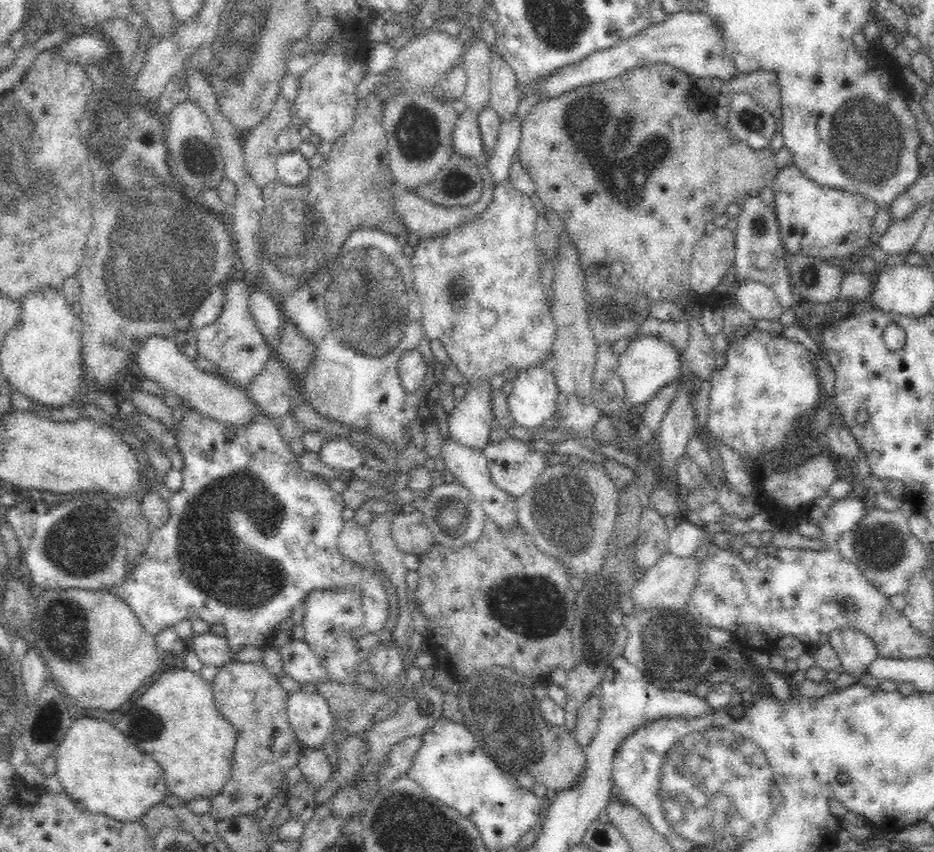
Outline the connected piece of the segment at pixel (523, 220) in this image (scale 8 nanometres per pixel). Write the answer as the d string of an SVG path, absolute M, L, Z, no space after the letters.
M506 180L504 184L500 186L494 186L494 198L492 202L488 204L488 208L482 212L482 214L476 214L476 218L472 218L470 222L462 222L458 228L446 232L446 234L440 234L440 236L432 236L432 238L422 238L422 240L416 240L414 238L414 252L410 256L410 264L412 264L412 272L414 272L414 284L416 284L416 290L422 298L422 328L424 328L424 334L430 338L430 340L438 340L448 356L452 358L452 364L458 368L458 372L464 376L464 380L486 380L490 382L496 374L504 376L506 370L512 370L516 368L518 372L526 372L528 368L536 368L536 366L542 366L546 356L552 354L552 344L556 340L556 326L554 326L554 320L552 320L552 306L548 306L548 298L546 298L546 290L544 290L544 284L542 284L542 264L538 260L538 248L536 248L536 218L538 218L538 212L532 204L532 200L528 196L522 196L510 180Z

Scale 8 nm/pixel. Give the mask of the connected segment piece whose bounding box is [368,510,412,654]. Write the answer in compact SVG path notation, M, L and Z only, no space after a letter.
M382 512L376 514L376 522L368 524L368 534L370 534L370 542L374 548L374 558L378 562L378 566L388 574L392 586L398 590L400 602L402 602L402 610L398 614L398 622L392 630L392 642L396 642L402 652L408 654L408 632L412 630L412 618L406 612L406 574L408 570L404 568L404 554L396 548L394 540L390 538L390 520L392 520L392 512Z

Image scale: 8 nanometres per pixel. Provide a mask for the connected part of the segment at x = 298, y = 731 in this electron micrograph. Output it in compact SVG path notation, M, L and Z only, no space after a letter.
M302 690L288 692L286 716L302 750L320 748L326 734L330 734L328 730L336 726L330 702L322 694L308 694Z

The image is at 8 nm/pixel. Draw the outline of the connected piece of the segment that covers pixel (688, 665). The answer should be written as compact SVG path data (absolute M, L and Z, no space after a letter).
M650 610L650 614L634 612L626 616L626 628L630 632L628 644L624 650L624 658L634 664L642 676L660 690L688 690L692 692L694 686L718 672L722 664L714 660L712 652L714 646L708 640L708 628L696 618L692 618L686 610Z

